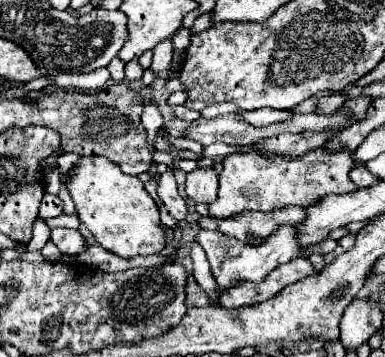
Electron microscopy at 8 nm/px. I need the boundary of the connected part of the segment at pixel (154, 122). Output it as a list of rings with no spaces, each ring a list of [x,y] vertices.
[[[149,103],[144,107],[141,122],[144,129],[147,131],[147,139],[148,143],[150,143],[150,147],[152,147],[152,150],[156,150],[154,141],[158,128],[163,125],[163,118],[154,104]]]

